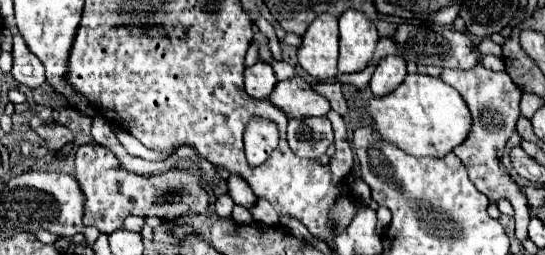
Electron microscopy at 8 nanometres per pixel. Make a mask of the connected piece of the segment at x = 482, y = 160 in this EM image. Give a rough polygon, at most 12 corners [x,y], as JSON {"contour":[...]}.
{"contour":[[445,69],[471,131],[453,153],[489,199],[513,205],[527,239],[527,197],[501,163],[521,91],[505,71]]}

